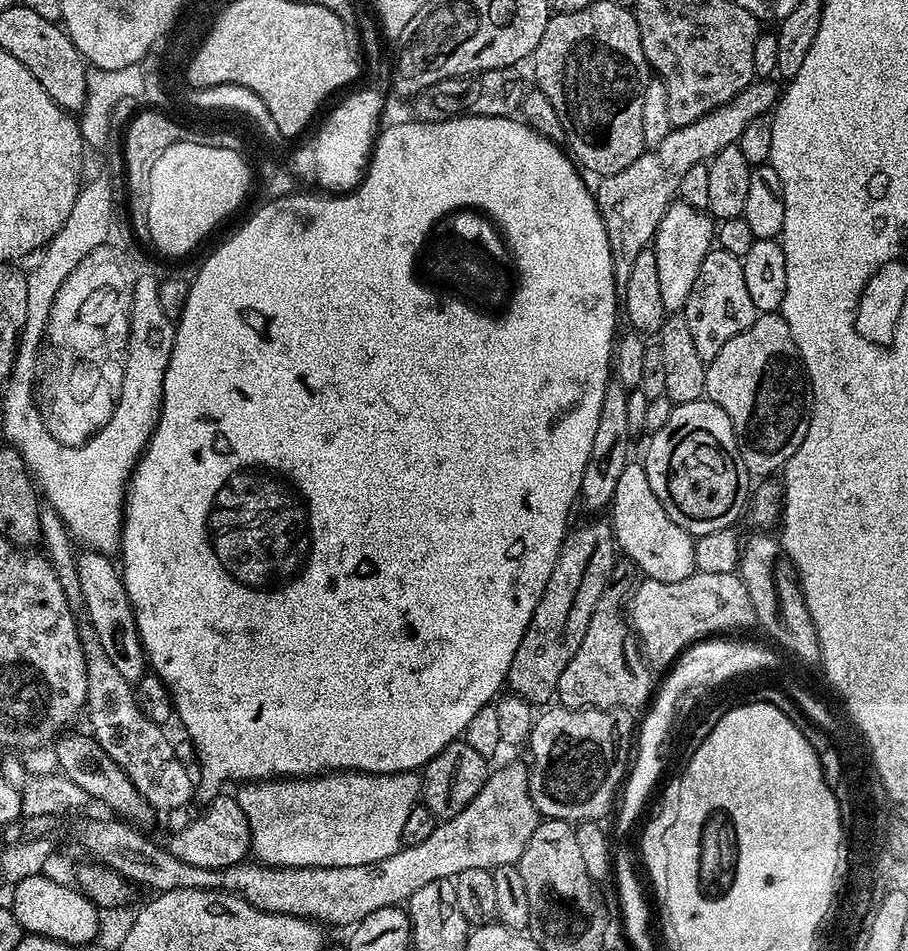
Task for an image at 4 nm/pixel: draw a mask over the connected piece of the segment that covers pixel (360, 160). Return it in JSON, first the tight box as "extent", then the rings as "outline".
{"extent":[292,88,384,194],"outline":[[[360,88],[357,92],[349,91],[344,101],[324,120],[324,125],[312,136],[309,144],[304,144],[296,152],[292,160],[292,168],[300,180],[313,184],[313,189],[327,190],[332,194],[344,194],[355,189],[364,179],[369,160],[372,159],[372,150],[376,147],[376,137],[381,131],[380,115],[384,112],[384,92],[380,88]]]}

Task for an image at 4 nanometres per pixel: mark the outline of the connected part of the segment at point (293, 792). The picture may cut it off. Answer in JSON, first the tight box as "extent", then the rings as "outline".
{"extent":[234,771,422,868],"outline":[[[419,771],[395,772],[394,774],[370,774],[369,772],[329,772],[311,778],[273,778],[263,782],[244,782],[235,789],[234,795],[238,806],[246,814],[246,822],[252,835],[251,855],[265,866],[281,868],[341,868],[342,866],[362,866],[382,862],[382,858],[390,858],[404,844],[402,829],[410,810],[418,807],[422,800],[422,776]]]}

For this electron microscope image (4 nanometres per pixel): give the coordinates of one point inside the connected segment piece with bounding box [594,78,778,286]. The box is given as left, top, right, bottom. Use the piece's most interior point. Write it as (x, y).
(632, 202)

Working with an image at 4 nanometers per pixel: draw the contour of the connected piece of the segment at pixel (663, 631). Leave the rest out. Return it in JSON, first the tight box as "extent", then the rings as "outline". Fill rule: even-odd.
{"extent":[626,571,756,670],"outline":[[[695,571],[690,578],[682,578],[682,582],[663,584],[647,578],[639,582],[641,584],[630,592],[626,619],[644,659],[653,670],[672,668],[681,653],[693,644],[721,634],[740,634],[743,628],[756,624],[754,602],[750,602],[750,593],[736,572],[706,574]]]}

